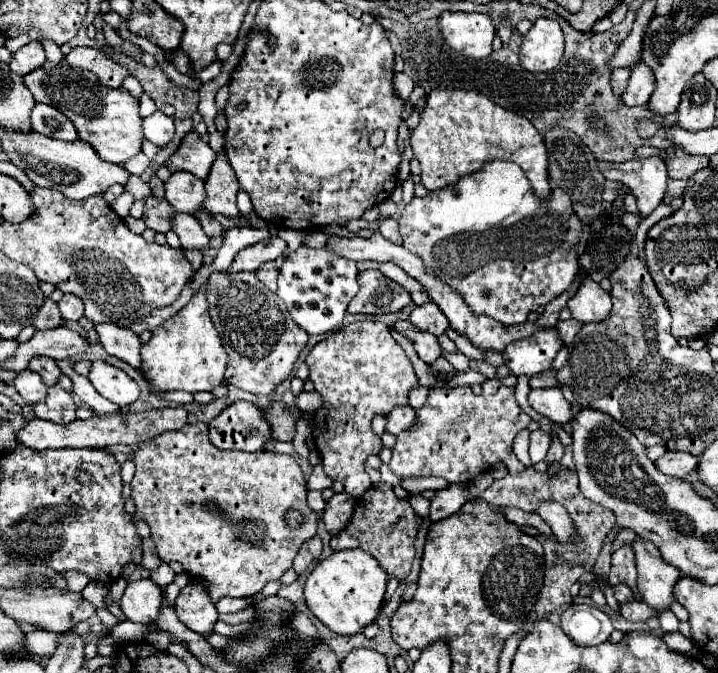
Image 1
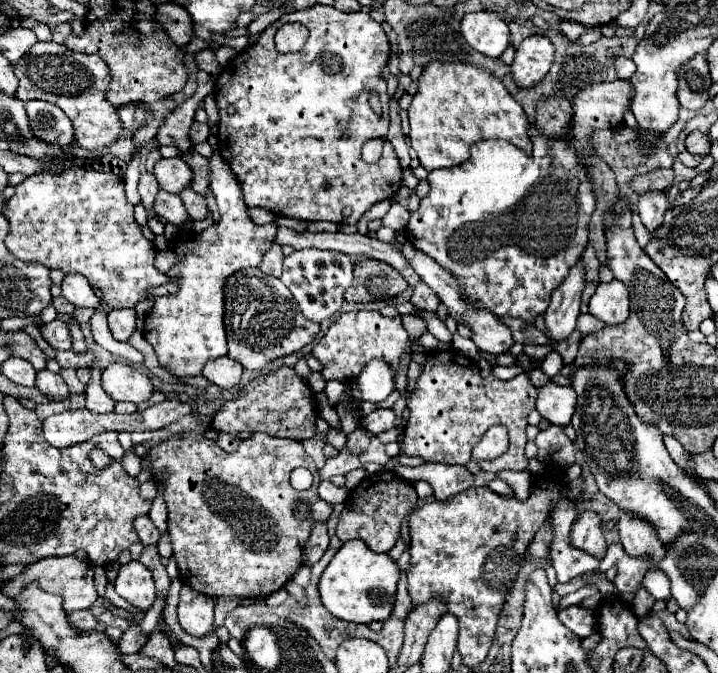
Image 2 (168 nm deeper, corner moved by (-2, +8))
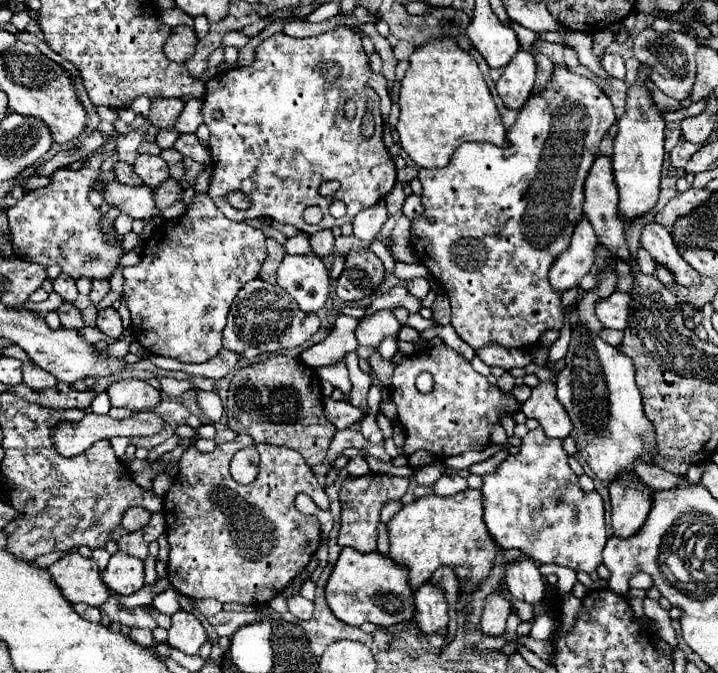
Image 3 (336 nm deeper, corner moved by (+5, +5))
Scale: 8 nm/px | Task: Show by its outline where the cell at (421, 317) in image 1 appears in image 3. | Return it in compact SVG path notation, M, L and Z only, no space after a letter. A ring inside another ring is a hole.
M417 278L417 280L409 280L407 282L407 290L417 298L417 300L423 300L429 292L429 282L425 278Z

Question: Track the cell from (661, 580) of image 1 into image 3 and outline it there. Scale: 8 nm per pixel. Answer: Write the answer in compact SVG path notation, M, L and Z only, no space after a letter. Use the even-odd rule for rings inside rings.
M611 484L611 528L613 536L629 538L637 534L653 506L651 496L643 488L633 490L631 484Z

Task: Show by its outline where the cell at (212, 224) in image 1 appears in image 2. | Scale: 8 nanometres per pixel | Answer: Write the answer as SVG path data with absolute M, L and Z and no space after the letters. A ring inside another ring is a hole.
M190 187L188 189L182 189L180 193L180 199L188 211L188 215L192 219L204 219L208 215L208 205L206 205L206 199L204 197L198 197L198 193L194 193Z

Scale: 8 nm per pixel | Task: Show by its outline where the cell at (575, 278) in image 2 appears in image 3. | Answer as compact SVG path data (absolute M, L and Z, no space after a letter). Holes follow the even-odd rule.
M587 218L579 220L575 226L575 234L571 238L571 246L555 260L549 270L551 286L563 294L569 288L575 288L579 280L591 270L593 266L593 248L597 244L595 232Z

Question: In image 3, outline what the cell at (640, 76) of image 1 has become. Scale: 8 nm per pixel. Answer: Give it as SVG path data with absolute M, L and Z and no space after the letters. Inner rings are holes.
M555 66L555 72L551 76L551 84L547 84L547 88L543 92L539 92L539 96L531 96L527 100L527 104L519 112L517 122L507 132L507 140L513 146L499 148L491 142L463 142L453 152L453 158L451 158L449 166L433 168L433 170L419 170L419 180L423 184L421 198L423 198L423 208L425 210L419 218L415 218L411 222L411 236L409 236L411 248L417 254L417 258L429 268L433 278L443 286L445 294L451 300L451 310L453 310L451 326L473 350L485 346L487 342L497 342L505 348L529 348L539 340L539 336L545 330L559 330L563 326L561 296L549 284L549 268L553 266L557 256L569 248L575 224L581 220L581 214L583 214L583 198L585 198L583 186L585 186L585 180L587 180L587 172L591 170L591 166L595 162L597 148L603 140L603 134L607 134L607 130L615 122L617 122L617 116L613 112L613 104L611 104L609 96L593 80L581 78L581 76L571 74L569 70L565 70L561 66Z

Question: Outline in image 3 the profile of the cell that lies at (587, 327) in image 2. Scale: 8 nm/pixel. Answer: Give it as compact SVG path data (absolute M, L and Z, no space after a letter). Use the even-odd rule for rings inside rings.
M607 328L599 330L599 332L597 332L597 336L599 336L603 342L611 344L611 346L621 344L621 340L623 340L623 334L621 334L621 332L617 332L617 330L607 330Z

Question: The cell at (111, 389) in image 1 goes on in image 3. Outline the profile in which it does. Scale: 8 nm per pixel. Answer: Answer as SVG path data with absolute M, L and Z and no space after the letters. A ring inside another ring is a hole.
M127 378L127 380L113 382L105 392L111 400L111 406L117 406L117 408L151 410L161 402L159 392L151 384L139 378Z

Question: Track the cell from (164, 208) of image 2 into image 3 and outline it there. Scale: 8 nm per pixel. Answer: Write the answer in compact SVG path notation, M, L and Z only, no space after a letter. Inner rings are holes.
M109 182L105 184L105 198L111 206L119 206L131 218L147 220L151 216L161 214L161 210L155 204L153 188L147 188L145 184L139 188L127 188L125 184Z

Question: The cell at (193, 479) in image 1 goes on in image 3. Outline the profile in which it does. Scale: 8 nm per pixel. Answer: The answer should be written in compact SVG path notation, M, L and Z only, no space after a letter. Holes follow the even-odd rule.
M241 434L241 436L237 436L233 442L227 442L227 444L217 446L211 454L199 452L195 446L189 446L187 452L185 452L185 454L181 456L181 460L179 460L179 476L177 476L177 480L173 480L173 484L171 484L171 488L169 488L169 494L165 494L165 498L163 498L163 514L165 514L167 538L169 538L167 580L171 582L171 586L173 586L177 592L181 592L181 594L187 596L187 598L199 598L199 600L201 600L201 598L215 598L215 600L219 600L219 602L241 602L241 604L263 604L263 602L269 602L271 598L275 598L277 594L281 594L281 592L291 584L291 580L307 566L307 562L311 560L311 556L315 554L315 550L317 550L317 546L319 546L319 542L321 542L321 530L319 530L319 520L317 520L317 516L305 516L305 514L301 514L301 512L295 508L293 502L295 502L295 496L297 496L297 494L305 492L305 494L309 494L309 496L315 500L315 504L317 504L321 510L329 510L329 498L327 498L325 490L319 486L315 474L311 472L311 468L309 468L307 462L303 460L303 456L299 456L299 452L295 452L295 450L291 450L291 448L287 448L287 446L257 444L257 452L259 452L259 456L261 456L257 478L255 478L251 484L247 484L247 486L243 486L243 484L239 484L239 482L235 482L235 480L231 478L231 474L229 474L229 462L231 462L233 454L235 454L237 450L241 450L241 448L251 446L251 444L255 444L253 438L247 436L247 434Z

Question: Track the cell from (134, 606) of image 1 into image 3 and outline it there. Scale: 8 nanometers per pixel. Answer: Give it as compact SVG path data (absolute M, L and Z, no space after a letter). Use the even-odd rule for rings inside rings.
M117 552L103 572L103 582L117 594L135 594L143 588L143 562L125 552Z

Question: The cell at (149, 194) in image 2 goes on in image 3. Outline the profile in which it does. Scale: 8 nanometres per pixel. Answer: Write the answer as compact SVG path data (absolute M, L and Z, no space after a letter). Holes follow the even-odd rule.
M117 162L117 164L113 166L113 170L115 170L117 180L119 180L121 184L127 184L127 186L141 186L141 184L143 184L143 182L139 180L139 176L135 174L135 170L133 170L131 164Z

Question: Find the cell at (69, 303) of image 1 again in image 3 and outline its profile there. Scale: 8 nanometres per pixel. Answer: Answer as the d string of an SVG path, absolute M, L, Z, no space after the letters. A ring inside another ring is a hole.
M59 274L55 280L53 280L53 288L55 292L65 300L65 302L75 302L75 298L79 296L77 292L77 286L75 286L75 280L67 274Z

